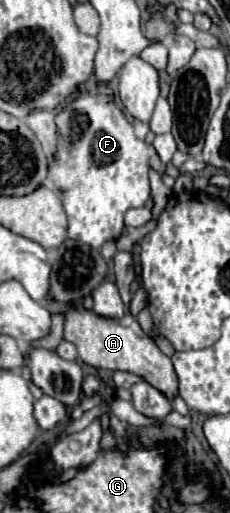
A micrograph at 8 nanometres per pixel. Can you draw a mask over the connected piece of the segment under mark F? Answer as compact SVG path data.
M79 94L79 98L67 104L55 120L59 128L59 146L55 160L49 162L47 182L65 192L63 206L69 216L69 238L85 242L93 250L101 250L107 240L117 240L121 236L123 214L129 208L139 208L149 202L149 168L155 168L159 174L163 174L165 168L159 158L155 158L155 150L151 150L151 144L135 138L131 122L125 118L121 108L105 94Z

